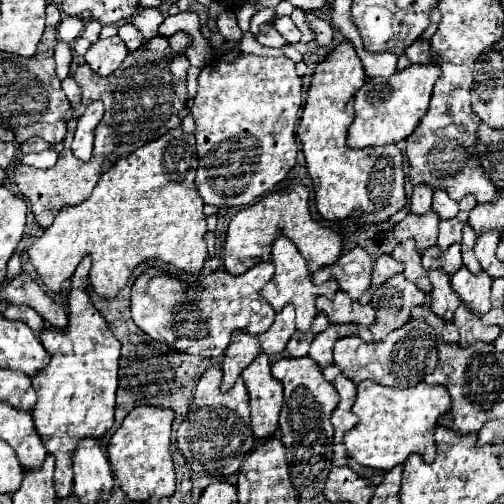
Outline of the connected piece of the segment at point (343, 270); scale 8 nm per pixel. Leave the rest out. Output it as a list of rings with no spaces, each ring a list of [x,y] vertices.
[[[355,247],[343,253],[333,265],[325,265],[313,273],[313,283],[321,285],[327,279],[337,279],[339,289],[349,293],[351,299],[359,299],[363,291],[371,285],[373,273],[373,259],[361,247]]]

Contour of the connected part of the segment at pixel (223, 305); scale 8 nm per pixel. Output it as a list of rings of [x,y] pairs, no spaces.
[[[261,261],[243,275],[215,271],[205,275],[203,287],[183,283],[179,277],[159,273],[155,267],[133,281],[131,317],[135,325],[155,341],[167,343],[177,351],[201,357],[219,357],[235,329],[251,329],[253,335],[267,331],[275,319],[275,311],[261,297],[261,289],[273,277],[273,263]]]

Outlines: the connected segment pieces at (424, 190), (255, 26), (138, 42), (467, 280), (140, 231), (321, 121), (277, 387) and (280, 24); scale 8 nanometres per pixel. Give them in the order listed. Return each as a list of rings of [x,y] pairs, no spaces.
[[[419,183],[417,187],[413,187],[411,211],[413,213],[425,213],[431,207],[431,195],[433,195],[433,189],[429,189],[425,183]]]
[[[269,8],[259,10],[251,19],[250,32],[256,38],[259,33],[259,26],[267,21],[275,19],[275,13]]]
[[[125,23],[125,25],[121,25],[121,27],[119,27],[119,37],[125,41],[125,45],[127,45],[129,51],[133,51],[133,49],[137,49],[137,47],[143,45],[141,31],[139,31],[133,23]]]
[[[465,265],[451,275],[451,287],[475,313],[491,309],[491,277],[487,273],[471,273]]]
[[[175,127],[159,139],[143,145],[129,157],[119,157],[107,173],[103,173],[91,193],[91,197],[79,205],[65,205],[51,227],[29,247],[29,259],[41,275],[47,289],[53,293],[61,291],[61,283],[69,279],[79,265],[79,261],[91,253],[91,285],[101,297],[115,297],[119,289],[127,283],[131,271],[145,259],[161,259],[171,263],[179,271],[199,273],[207,259],[207,245],[203,235],[207,233],[206,218],[203,215],[203,199],[195,185],[197,171],[197,145],[195,135]]]
[[[343,41],[321,63],[317,63],[303,107],[303,117],[297,129],[307,161],[307,171],[315,187],[317,211],[323,219],[329,221],[345,219],[353,213],[373,215],[379,211],[379,217],[365,216],[363,219],[366,220],[360,223],[376,224],[389,219],[405,205],[401,149],[397,145],[351,149],[345,143],[347,129],[353,123],[351,101],[363,83],[363,63],[357,57],[353,45],[349,41]]]
[[[261,353],[249,367],[241,373],[251,407],[251,425],[255,437],[267,437],[277,431],[277,419],[283,403],[283,385],[271,375],[269,355]]]
[[[277,17],[275,19],[275,29],[285,37],[287,43],[297,43],[301,39],[299,27],[291,21],[291,17]]]

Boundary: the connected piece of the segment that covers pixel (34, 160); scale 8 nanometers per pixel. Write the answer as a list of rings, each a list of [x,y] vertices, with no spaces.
[[[47,149],[47,151],[41,151],[41,153],[23,155],[21,163],[37,167],[37,169],[49,169],[49,167],[53,167],[57,163],[57,151],[55,149]]]

